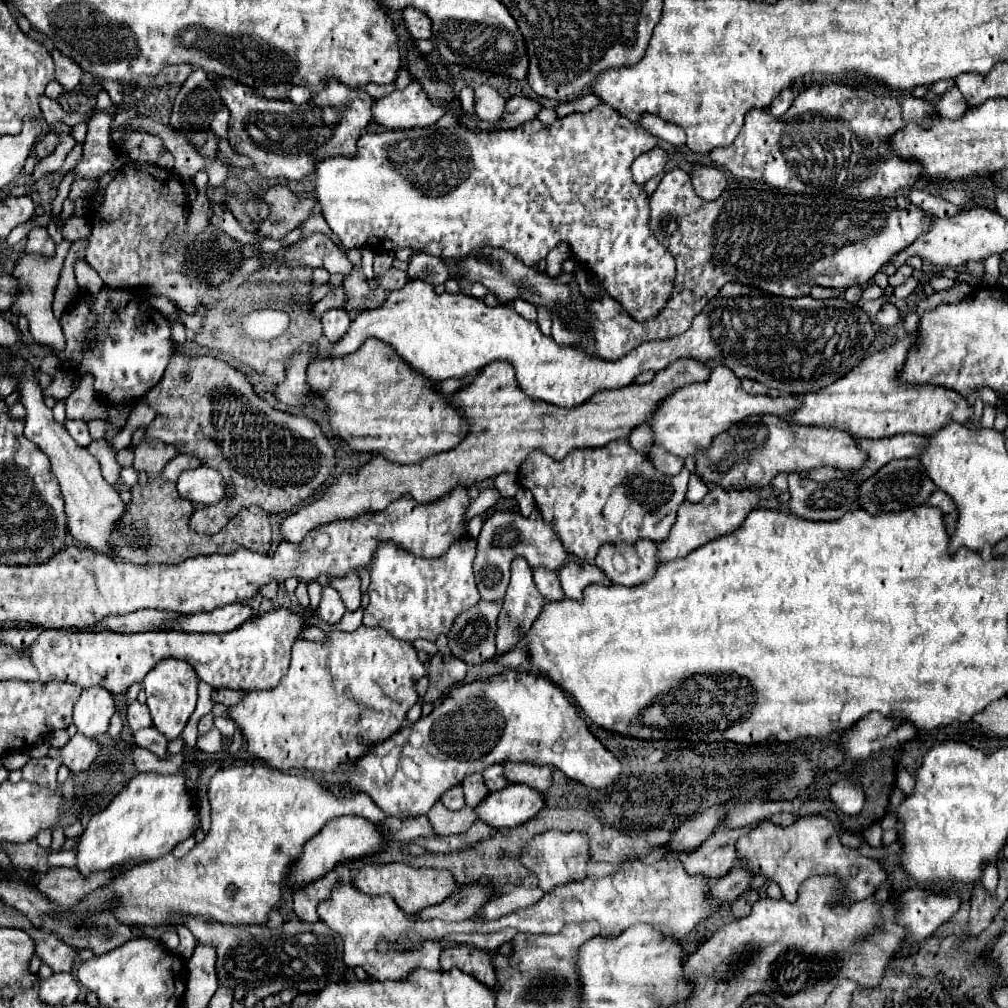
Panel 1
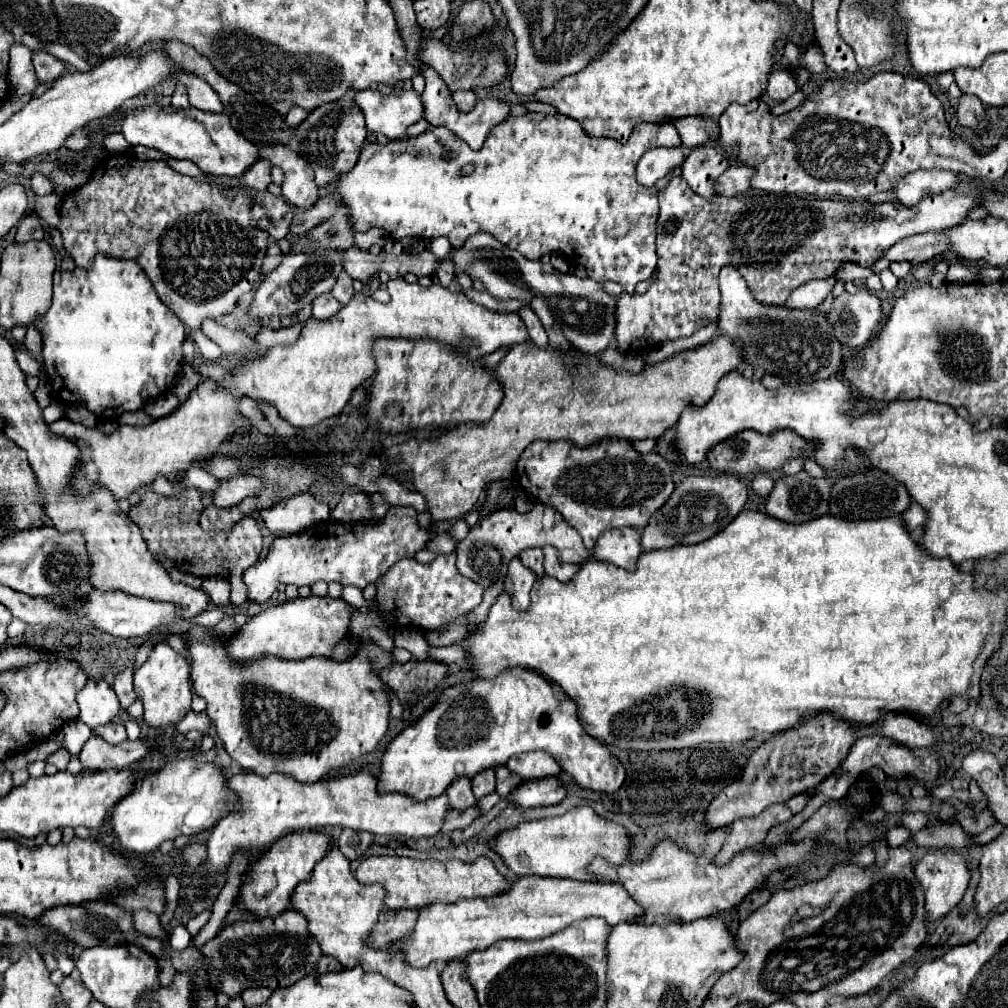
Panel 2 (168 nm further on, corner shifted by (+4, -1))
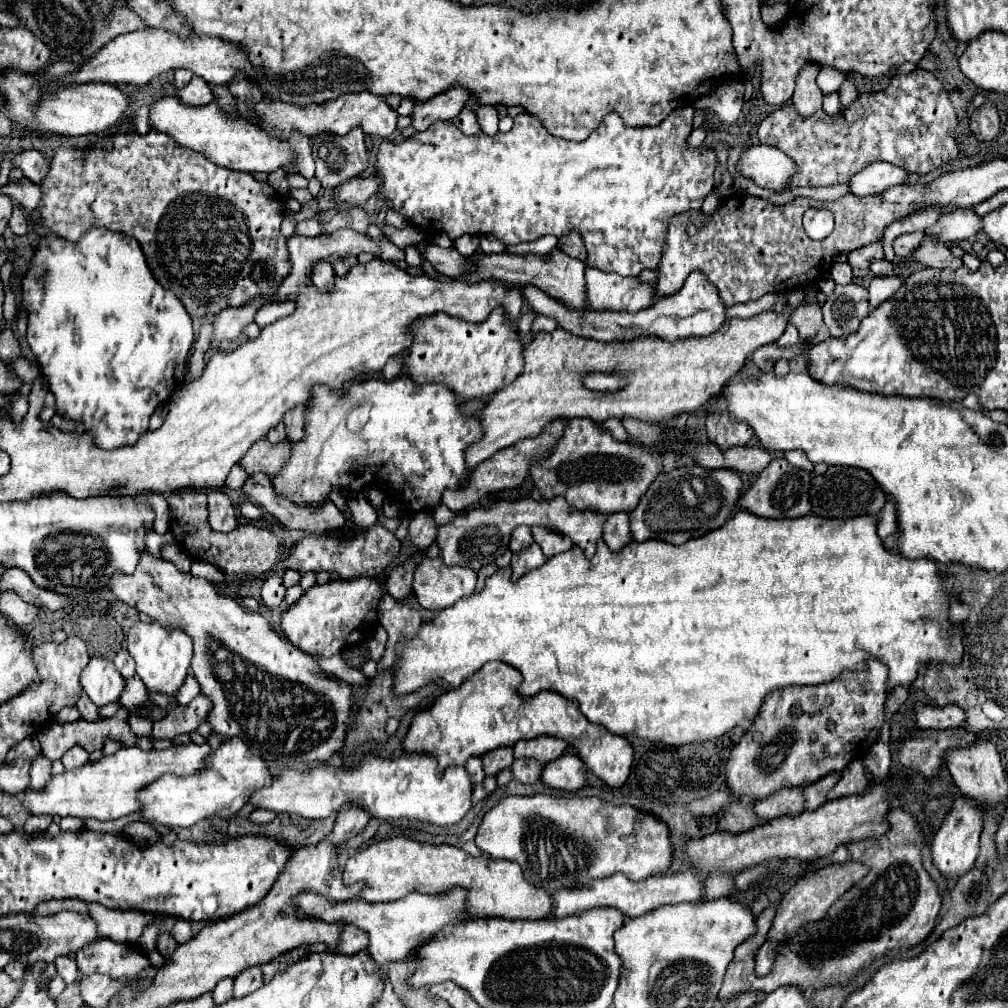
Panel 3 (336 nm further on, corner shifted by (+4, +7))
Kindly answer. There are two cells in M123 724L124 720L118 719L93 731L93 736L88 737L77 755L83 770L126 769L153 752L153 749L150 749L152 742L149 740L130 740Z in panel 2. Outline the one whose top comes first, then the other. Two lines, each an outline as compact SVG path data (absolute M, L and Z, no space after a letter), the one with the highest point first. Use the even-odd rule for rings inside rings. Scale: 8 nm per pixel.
M122 719L112 721L103 727L96 728L93 735L101 736L112 745L123 744L124 741L130 740L123 724L124 720Z
M101 736L88 737L77 755L83 770L126 769L153 752L149 740L129 740L112 745Z

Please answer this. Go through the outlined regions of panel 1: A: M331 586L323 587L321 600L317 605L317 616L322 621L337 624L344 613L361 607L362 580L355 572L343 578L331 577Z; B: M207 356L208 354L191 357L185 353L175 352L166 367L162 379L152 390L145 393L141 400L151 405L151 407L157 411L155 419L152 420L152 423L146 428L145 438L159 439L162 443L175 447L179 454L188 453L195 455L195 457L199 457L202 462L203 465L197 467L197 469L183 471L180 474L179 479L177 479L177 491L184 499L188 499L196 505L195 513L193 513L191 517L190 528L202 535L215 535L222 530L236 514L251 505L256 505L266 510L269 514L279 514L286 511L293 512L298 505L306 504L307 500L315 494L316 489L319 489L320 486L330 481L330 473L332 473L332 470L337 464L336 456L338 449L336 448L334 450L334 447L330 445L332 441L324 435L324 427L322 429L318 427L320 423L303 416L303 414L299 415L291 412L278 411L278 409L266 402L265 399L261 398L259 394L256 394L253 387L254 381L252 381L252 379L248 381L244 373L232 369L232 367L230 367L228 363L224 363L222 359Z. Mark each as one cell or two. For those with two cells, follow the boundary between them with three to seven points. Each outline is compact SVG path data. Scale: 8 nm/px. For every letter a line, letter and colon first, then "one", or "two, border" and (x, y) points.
A: two, border (330, 586), (338, 593), (347, 609)
B: two, border (203, 464), (219, 472), (228, 491), (226, 496), (215, 504), (196, 505)

